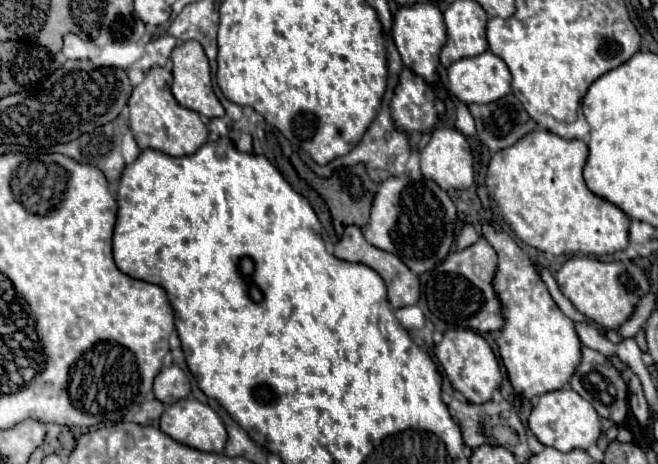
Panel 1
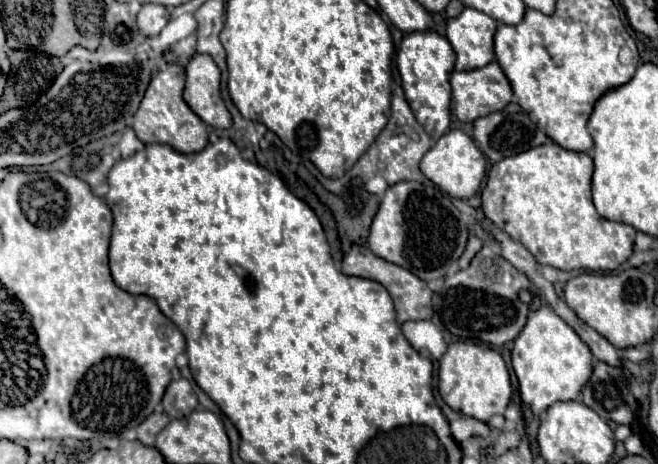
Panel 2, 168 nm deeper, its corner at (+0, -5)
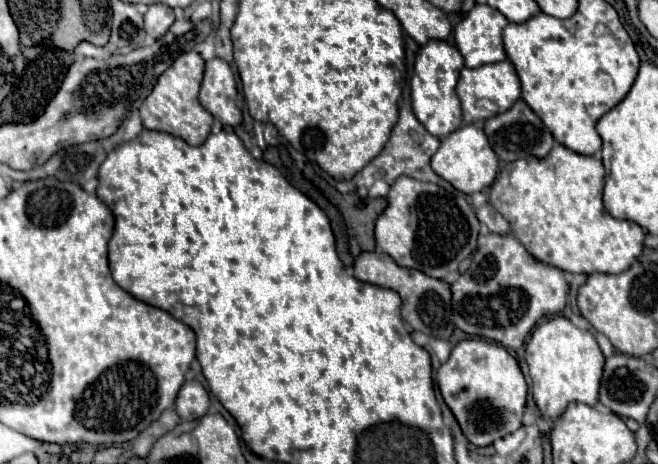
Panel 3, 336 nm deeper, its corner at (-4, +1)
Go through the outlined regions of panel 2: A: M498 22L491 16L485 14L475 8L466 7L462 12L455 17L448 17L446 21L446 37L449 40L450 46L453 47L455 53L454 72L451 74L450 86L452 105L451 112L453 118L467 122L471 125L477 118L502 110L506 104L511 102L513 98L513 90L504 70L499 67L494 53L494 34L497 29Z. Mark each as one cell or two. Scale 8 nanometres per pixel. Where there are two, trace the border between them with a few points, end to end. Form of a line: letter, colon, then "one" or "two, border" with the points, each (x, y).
A: two, border (495, 59), (480, 67), (454, 71)

